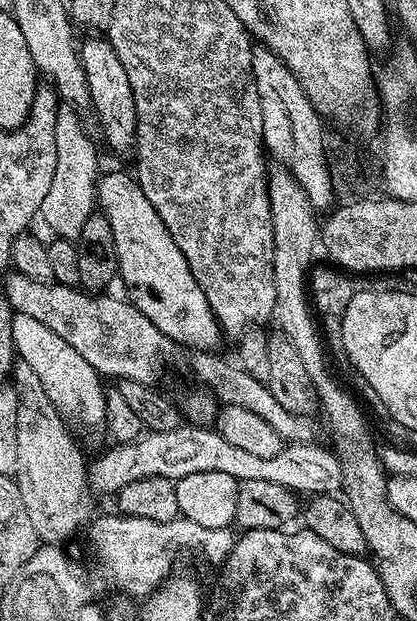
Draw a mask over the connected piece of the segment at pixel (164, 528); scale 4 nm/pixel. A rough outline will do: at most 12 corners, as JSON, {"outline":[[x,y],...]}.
{"outline":[[120,512],[88,523],[114,588],[144,599],[184,550],[216,564],[229,528]]}

